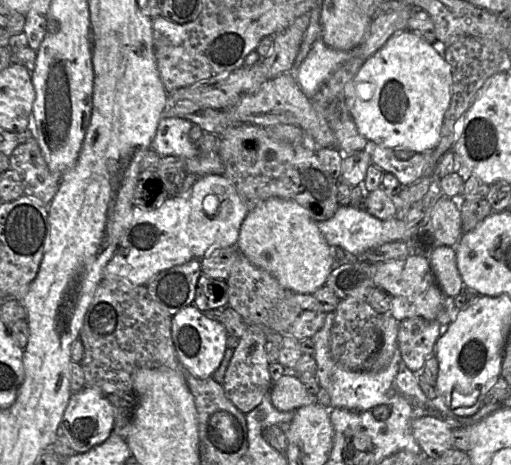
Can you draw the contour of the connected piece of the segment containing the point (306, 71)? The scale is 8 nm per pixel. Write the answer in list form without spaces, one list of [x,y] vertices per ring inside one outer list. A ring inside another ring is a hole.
[[[318,38],[297,71],[301,91],[307,98],[313,98],[321,85],[353,56],[354,51],[331,48]]]

